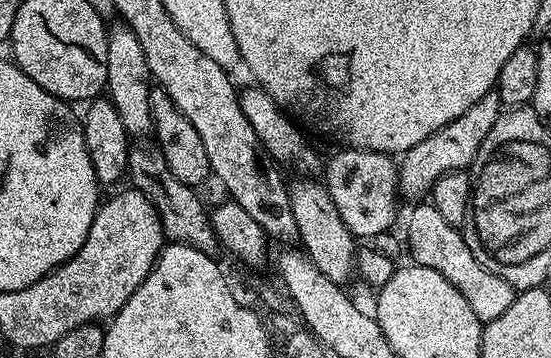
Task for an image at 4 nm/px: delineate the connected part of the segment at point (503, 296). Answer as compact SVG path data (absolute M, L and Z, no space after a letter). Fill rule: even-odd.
M419 203L412 209L415 210L412 211L411 218L407 221L407 233L405 232L405 249L408 254L411 252L410 260L421 267L433 267L433 271L445 275L445 279L449 279L449 283L453 283L453 287L457 287L457 291L461 291L461 295L465 295L465 303L469 303L469 307L473 307L473 315L477 315L479 321L486 323L497 319L497 315L502 315L504 311L509 311L509 307L515 302L517 291L512 285L505 283L505 279L501 279L501 275L493 275L493 271L485 271L485 267L481 267L481 263L477 263L477 259L473 259L473 251L469 251L462 232L456 226L445 223L441 211L437 211L435 205Z

